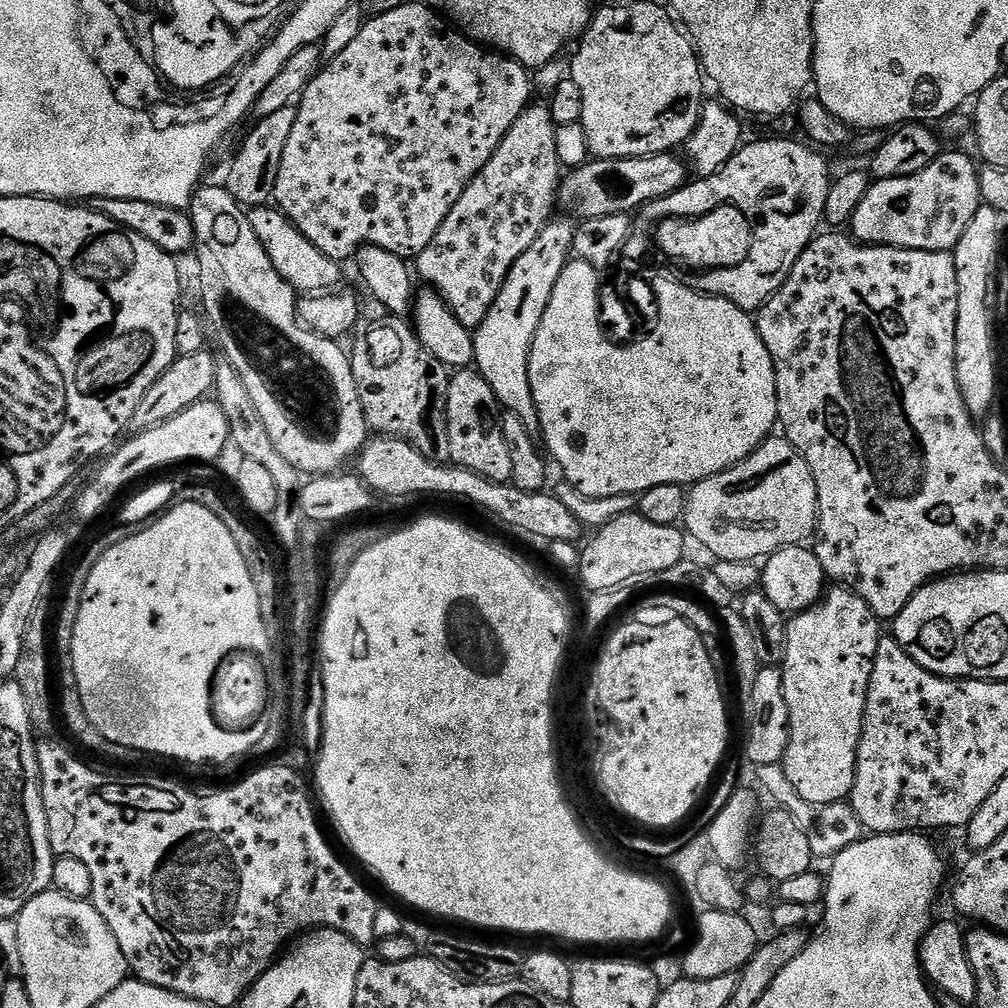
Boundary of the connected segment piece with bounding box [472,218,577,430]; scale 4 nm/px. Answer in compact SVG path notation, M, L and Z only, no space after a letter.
M556 218L548 223L542 234L534 238L534 246L514 262L498 298L494 298L490 314L486 314L474 329L473 336L476 337L472 340L472 356L476 359L475 371L479 372L486 386L494 390L494 398L501 409L518 414L524 425L533 430L539 429L540 419L530 386L530 350L542 314L546 314L546 306L550 306L550 294L554 294L562 270L570 262L576 230L577 225L568 220Z

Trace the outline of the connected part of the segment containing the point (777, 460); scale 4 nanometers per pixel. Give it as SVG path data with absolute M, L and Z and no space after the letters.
M769 438L742 463L691 485L682 524L717 561L760 562L778 550L811 541L817 512L818 490L810 466L789 440Z

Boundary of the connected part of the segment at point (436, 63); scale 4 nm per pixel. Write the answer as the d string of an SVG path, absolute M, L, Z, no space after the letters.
M409 2L406 6L398 6L398 10L372 16L365 19L358 38L354 38L354 42L350 42L350 46L346 46L342 54L321 67L320 73L309 82L304 95L300 97L294 130L290 130L290 139L287 140L286 150L282 154L282 166L278 166L275 203L301 234L312 240L316 248L333 258L351 261L364 244L382 246L382 250L390 250L390 254L405 258L418 257L422 250L426 250L426 246L430 246L430 242L434 242L434 234L438 234L438 226L446 222L446 214L454 210L454 202L462 198L466 186L470 186L482 166L490 162L494 150L498 150L502 138L506 138L510 126L518 122L533 96L529 69L507 54L485 50L477 41L468 39L463 32L453 27L437 9L429 8L427 3Z

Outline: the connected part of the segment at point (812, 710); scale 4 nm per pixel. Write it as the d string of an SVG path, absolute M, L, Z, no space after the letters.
M832 586L817 604L804 612L795 613L787 621L786 650L782 671L786 710L790 710L790 742L783 758L786 778L798 794L811 804L839 804L852 794L856 777L856 755L860 749L866 698L874 670L874 654L882 638L881 621L849 588Z

